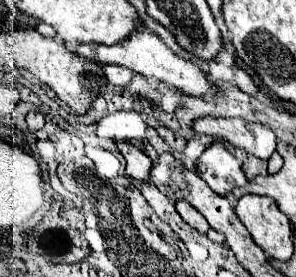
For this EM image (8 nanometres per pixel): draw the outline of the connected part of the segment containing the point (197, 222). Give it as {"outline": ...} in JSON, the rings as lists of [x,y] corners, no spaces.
{"outline":[[[179,200],[177,204],[175,204],[175,208],[177,208],[177,212],[179,212],[179,216],[191,226],[191,228],[195,228],[197,232],[201,232],[201,234],[207,234],[207,230],[211,228],[209,226],[209,222],[203,218],[203,214],[199,214],[195,208],[191,208],[189,206],[189,202],[183,202],[183,200]]]}

